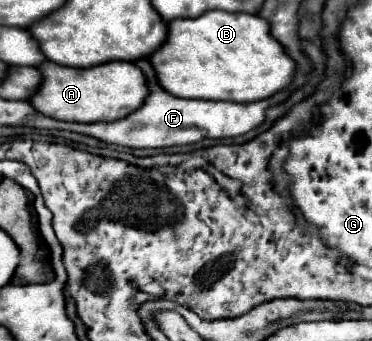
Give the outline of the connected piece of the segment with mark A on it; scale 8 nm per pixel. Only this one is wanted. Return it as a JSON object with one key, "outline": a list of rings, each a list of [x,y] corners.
{"outline":[[[55,62],[39,66],[43,82],[37,94],[29,100],[35,108],[51,118],[65,122],[97,122],[93,118],[121,120],[127,112],[135,112],[143,100],[147,100],[147,78],[135,64],[99,64],[95,68],[69,68]]]}

